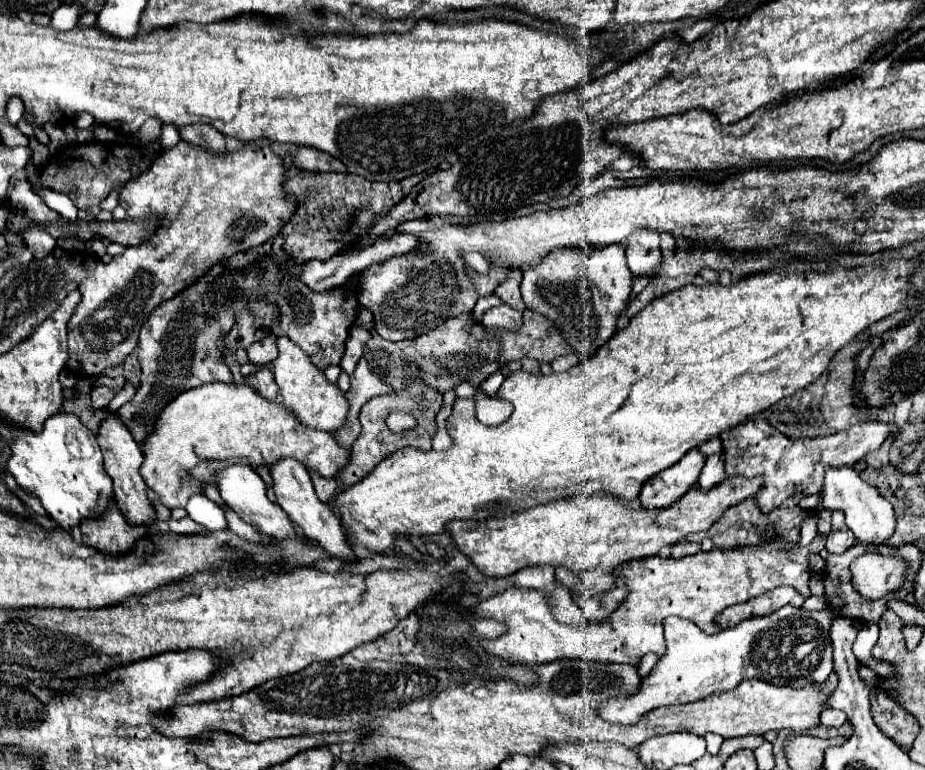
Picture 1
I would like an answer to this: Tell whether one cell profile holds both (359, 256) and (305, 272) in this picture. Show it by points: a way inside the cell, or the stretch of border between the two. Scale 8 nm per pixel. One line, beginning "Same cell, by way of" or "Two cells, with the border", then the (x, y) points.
Same cell, by way of (332, 266)

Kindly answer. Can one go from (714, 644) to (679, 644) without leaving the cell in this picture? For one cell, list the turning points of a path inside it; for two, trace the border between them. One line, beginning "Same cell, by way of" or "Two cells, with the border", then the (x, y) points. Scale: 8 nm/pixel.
Same cell, by way of (696, 645)

